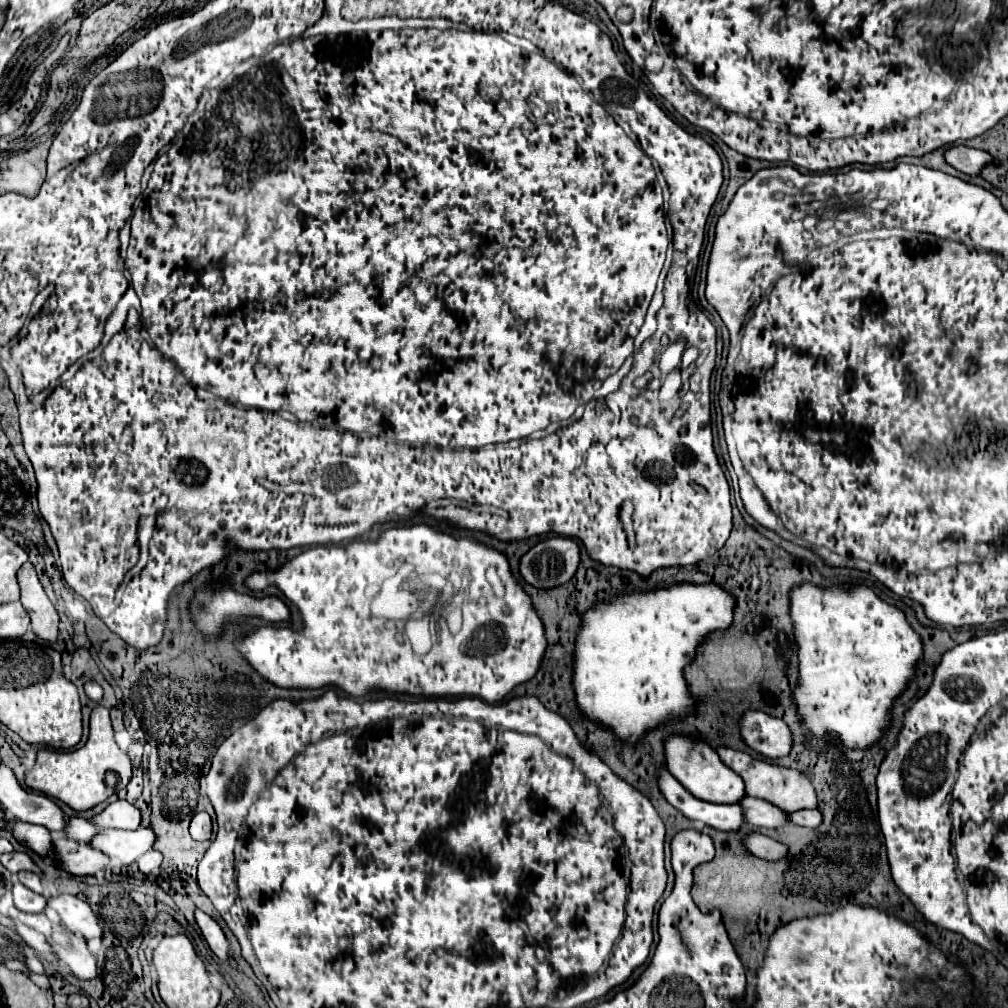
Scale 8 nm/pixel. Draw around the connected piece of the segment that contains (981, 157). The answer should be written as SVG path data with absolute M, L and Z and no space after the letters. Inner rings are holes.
M951 146L945 150L943 156L949 166L969 176L975 176L987 162L993 160L989 152L981 152L981 150L967 148L967 146Z

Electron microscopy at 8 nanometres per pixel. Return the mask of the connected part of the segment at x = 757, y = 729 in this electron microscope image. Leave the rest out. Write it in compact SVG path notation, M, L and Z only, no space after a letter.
M747 710L739 718L743 742L765 758L781 758L791 750L791 732L787 724L759 710Z

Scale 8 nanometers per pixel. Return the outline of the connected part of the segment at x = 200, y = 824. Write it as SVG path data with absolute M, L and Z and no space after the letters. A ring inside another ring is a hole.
M199 812L199 814L193 816L193 820L191 820L191 836L195 840L209 840L211 830L213 830L213 824L211 824L211 816L207 812Z

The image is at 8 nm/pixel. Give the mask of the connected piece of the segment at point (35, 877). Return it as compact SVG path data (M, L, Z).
M21 872L21 874L19 874L19 880L21 880L21 884L25 884L29 890L33 890L33 892L37 892L37 894L43 892L43 884L41 884L41 876L39 876L39 874L35 874L35 872Z

